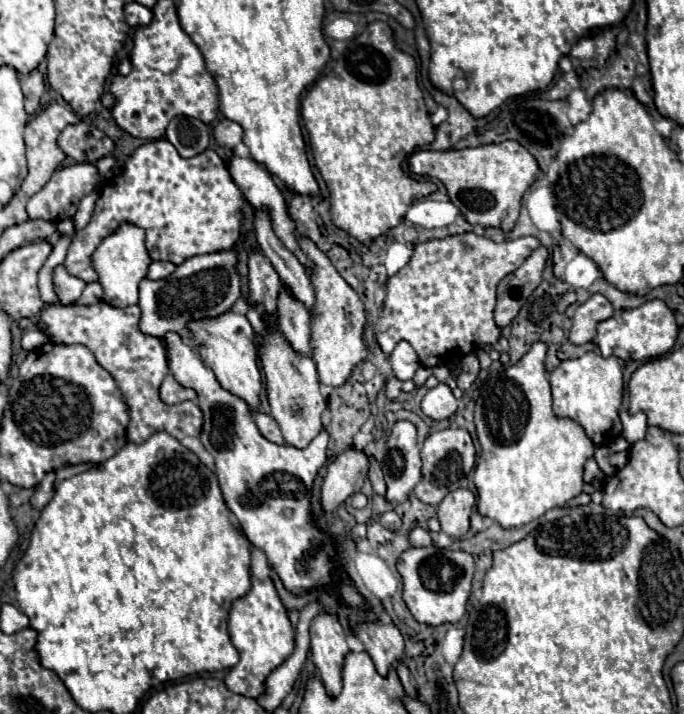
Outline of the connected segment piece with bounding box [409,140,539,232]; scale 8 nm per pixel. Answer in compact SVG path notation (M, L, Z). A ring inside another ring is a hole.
M505 140L501 144L487 144L463 150L417 150L409 158L409 170L419 176L441 180L447 188L449 200L459 208L461 216L471 226L493 226L501 228L503 232L511 232L519 218L521 198L539 174L539 164L519 142Z

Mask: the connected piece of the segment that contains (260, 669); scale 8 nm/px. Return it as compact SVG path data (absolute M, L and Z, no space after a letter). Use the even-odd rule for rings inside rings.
M253 576L251 590L231 604L227 626L231 642L239 652L239 662L225 676L225 684L235 694L257 698L265 690L267 676L277 666L281 666L295 650L295 630L271 578L259 580Z

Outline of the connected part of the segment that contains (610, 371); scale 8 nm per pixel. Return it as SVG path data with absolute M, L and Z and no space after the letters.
M587 352L581 358L561 362L549 376L553 392L553 412L559 418L575 420L595 446L607 446L621 436L621 420L617 410L623 398L623 378L619 358L603 358L597 352Z

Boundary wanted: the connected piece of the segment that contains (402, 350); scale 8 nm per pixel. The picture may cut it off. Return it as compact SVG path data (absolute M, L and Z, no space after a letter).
M405 340L397 342L397 346L395 346L395 350L391 352L391 358L389 358L389 360L391 360L393 374L395 374L399 380L411 380L413 374L417 372L417 368L421 366L415 350L413 350L411 344L405 342Z

